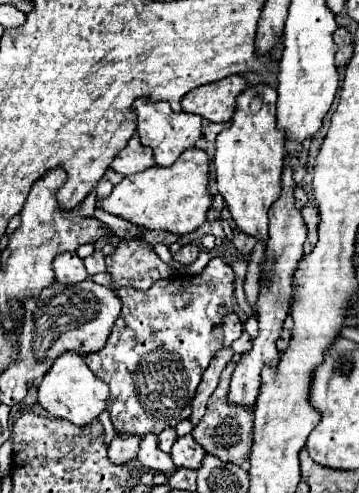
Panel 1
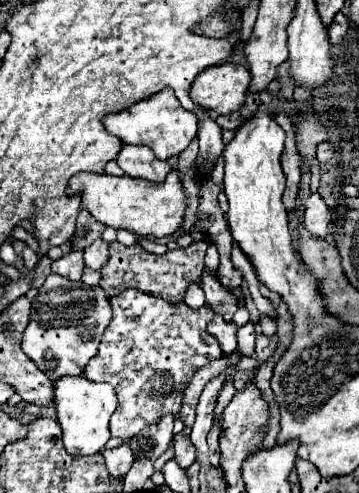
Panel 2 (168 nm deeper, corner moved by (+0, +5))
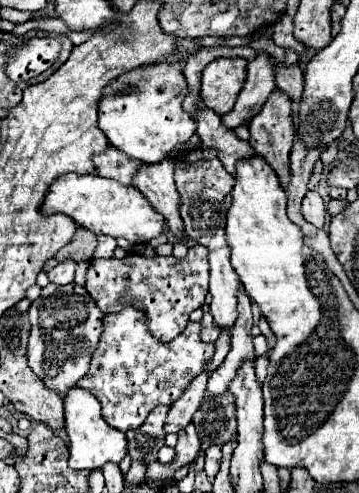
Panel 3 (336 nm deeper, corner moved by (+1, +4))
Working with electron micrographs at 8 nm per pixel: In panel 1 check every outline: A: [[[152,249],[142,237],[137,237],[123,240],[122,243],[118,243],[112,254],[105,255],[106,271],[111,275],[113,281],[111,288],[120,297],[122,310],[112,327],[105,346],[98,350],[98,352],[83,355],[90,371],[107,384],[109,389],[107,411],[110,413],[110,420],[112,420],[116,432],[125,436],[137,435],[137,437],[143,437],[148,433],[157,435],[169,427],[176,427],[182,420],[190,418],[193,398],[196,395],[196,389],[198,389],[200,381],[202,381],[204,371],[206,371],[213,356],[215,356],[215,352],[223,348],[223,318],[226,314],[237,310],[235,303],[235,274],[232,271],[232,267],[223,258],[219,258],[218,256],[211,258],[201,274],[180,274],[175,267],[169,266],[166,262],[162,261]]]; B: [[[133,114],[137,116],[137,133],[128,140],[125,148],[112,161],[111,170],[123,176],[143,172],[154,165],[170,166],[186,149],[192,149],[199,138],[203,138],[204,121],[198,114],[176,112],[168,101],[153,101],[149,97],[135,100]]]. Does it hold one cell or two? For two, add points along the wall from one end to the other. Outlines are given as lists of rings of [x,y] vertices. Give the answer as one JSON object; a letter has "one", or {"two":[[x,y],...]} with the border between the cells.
{"A":{"two":[[177,272],[170,277],[160,278],[148,289],[123,286],[115,290]]},"B":{"two":[[137,133],[139,141],[152,151],[155,164]]}}

